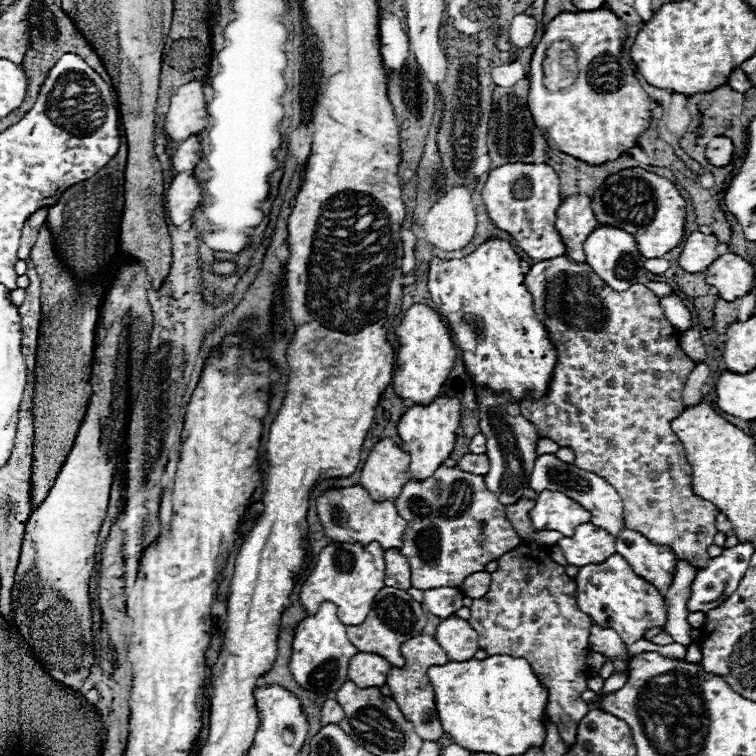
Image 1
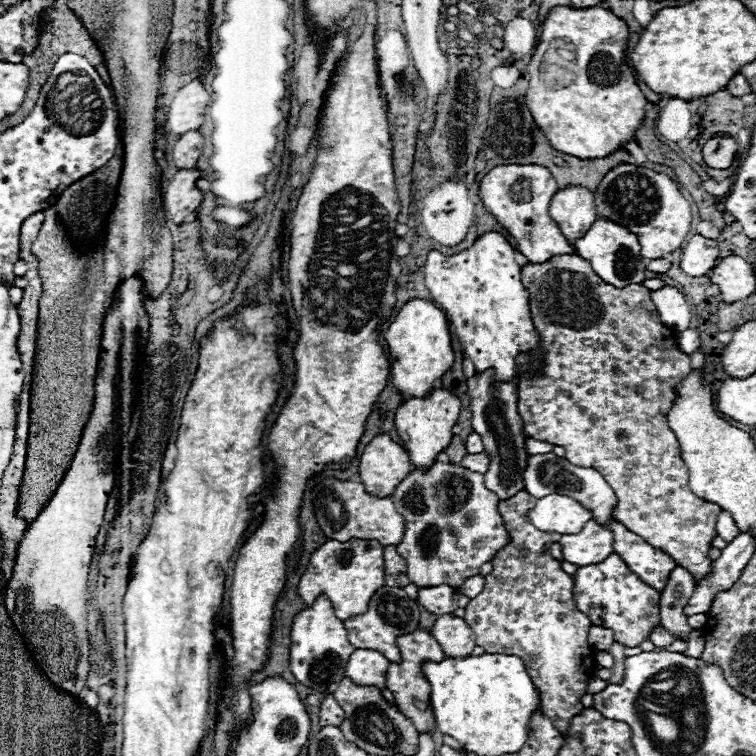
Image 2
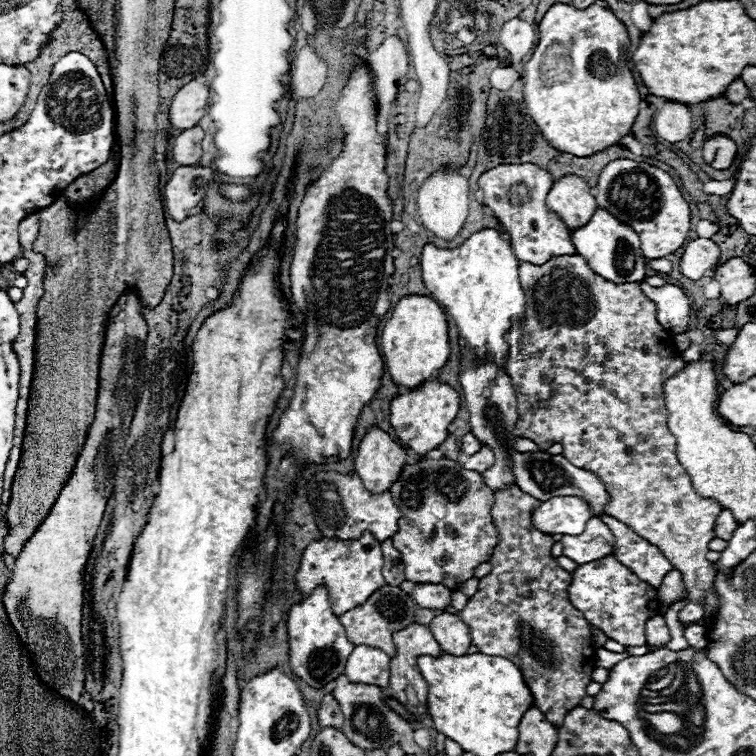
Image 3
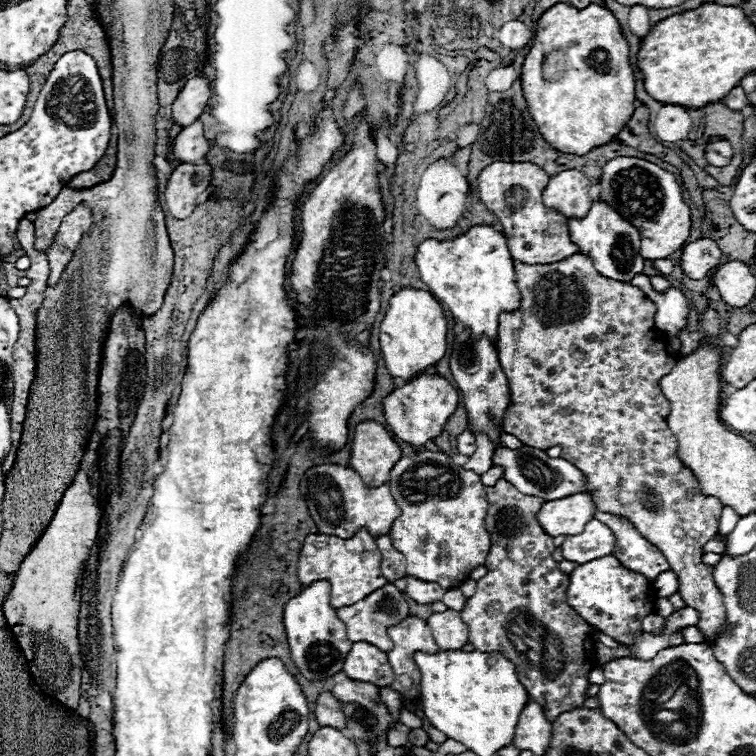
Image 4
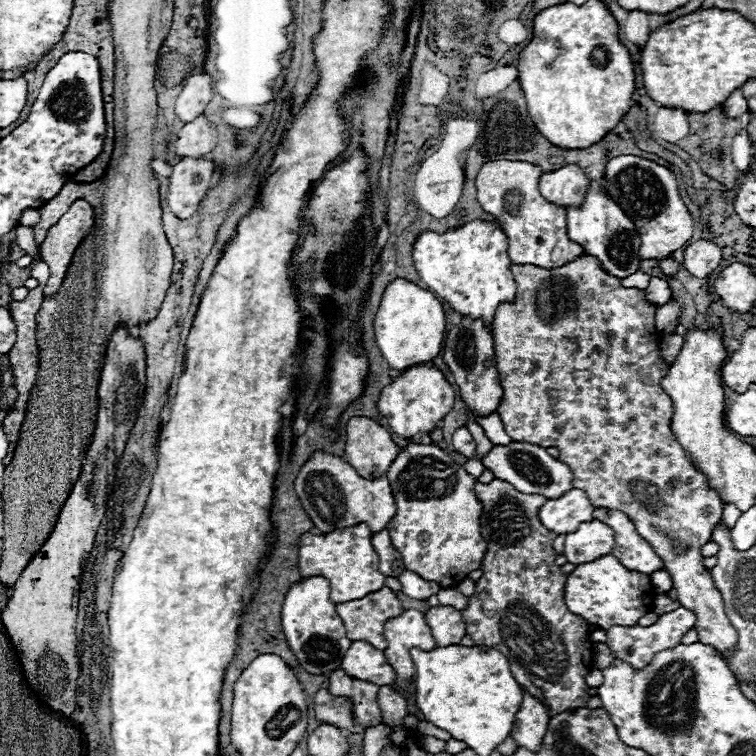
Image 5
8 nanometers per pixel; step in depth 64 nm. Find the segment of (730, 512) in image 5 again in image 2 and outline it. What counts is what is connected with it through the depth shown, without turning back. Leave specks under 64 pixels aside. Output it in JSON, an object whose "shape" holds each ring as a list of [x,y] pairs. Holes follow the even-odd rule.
{"shape":[[[720,512],[720,516],[718,516],[718,520],[716,520],[716,534],[720,536],[720,538],[724,538],[726,542],[730,542],[732,538],[736,538],[738,536],[738,526],[736,526],[736,522],[732,520],[732,516],[728,514],[728,512]]]}

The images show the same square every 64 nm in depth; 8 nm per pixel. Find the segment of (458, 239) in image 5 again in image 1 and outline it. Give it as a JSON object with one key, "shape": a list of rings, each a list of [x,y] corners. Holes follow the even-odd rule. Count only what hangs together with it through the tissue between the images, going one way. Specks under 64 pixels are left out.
{"shape":[[[490,238],[460,260],[440,260],[434,256],[428,268],[428,290],[438,314],[454,334],[452,338],[460,348],[458,352],[464,366],[476,384],[492,390],[510,390],[512,398],[516,400],[522,400],[528,390],[536,390],[536,398],[544,396],[556,364],[556,350],[532,308],[532,296],[524,284],[520,258],[506,240]]]}

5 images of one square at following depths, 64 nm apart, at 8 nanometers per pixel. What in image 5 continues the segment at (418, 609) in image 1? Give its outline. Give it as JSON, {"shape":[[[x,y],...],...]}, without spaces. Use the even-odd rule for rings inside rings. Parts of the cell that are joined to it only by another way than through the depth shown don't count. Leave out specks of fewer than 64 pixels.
{"shape":[[[388,586],[360,598],[336,606],[350,640],[368,640],[374,648],[384,650],[384,622],[402,612],[402,604]]]}

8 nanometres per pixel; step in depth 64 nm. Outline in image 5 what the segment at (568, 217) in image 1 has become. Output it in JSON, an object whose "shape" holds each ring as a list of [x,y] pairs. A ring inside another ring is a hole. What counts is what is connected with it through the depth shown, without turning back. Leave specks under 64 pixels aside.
{"shape":[[[566,164],[552,172],[542,172],[540,192],[556,206],[580,206],[590,180],[576,164]]]}

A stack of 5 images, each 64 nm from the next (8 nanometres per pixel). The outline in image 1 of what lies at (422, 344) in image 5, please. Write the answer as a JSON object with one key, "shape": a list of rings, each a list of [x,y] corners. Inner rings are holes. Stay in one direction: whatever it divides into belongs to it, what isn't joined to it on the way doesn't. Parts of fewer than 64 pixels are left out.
{"shape":[[[412,304],[404,312],[400,324],[394,328],[394,338],[396,338],[396,358],[392,372],[394,392],[400,398],[412,400],[414,404],[432,402],[440,394],[440,388],[456,362],[456,348],[452,344],[450,332],[442,316],[426,304]]]}

